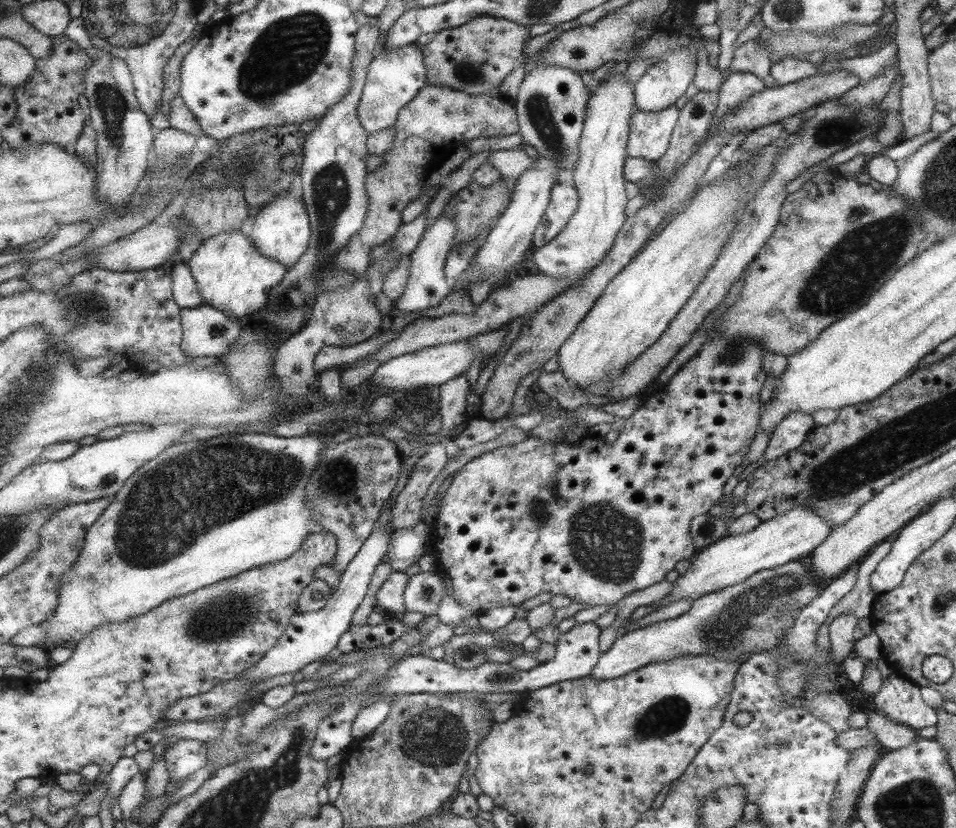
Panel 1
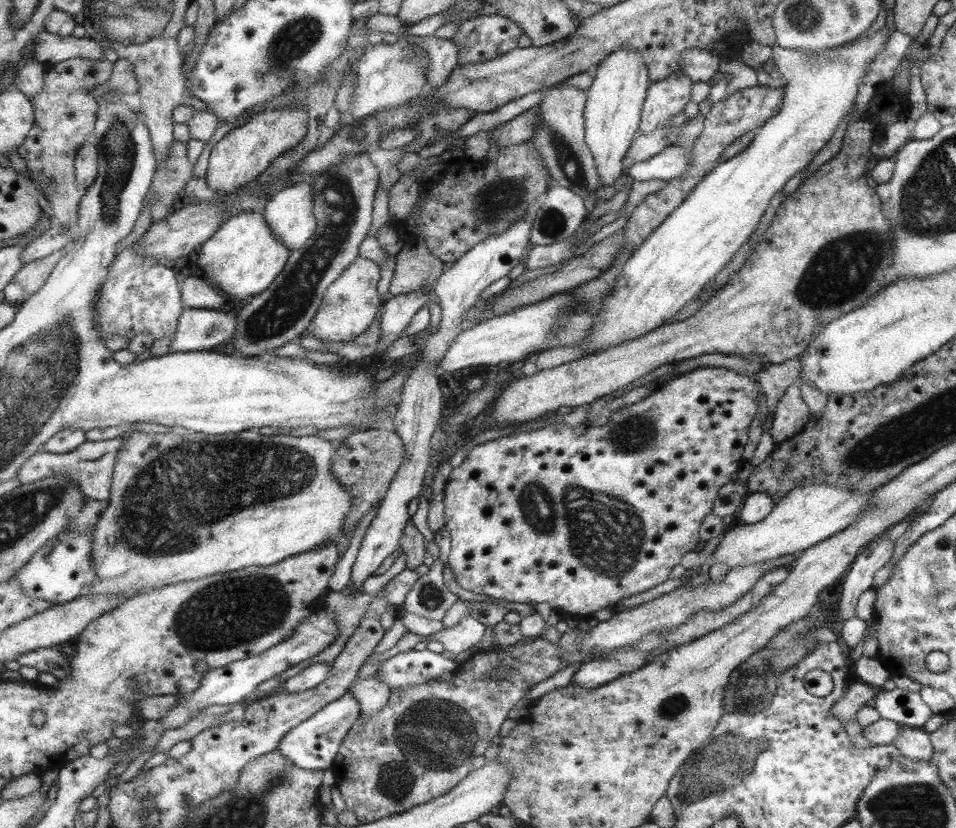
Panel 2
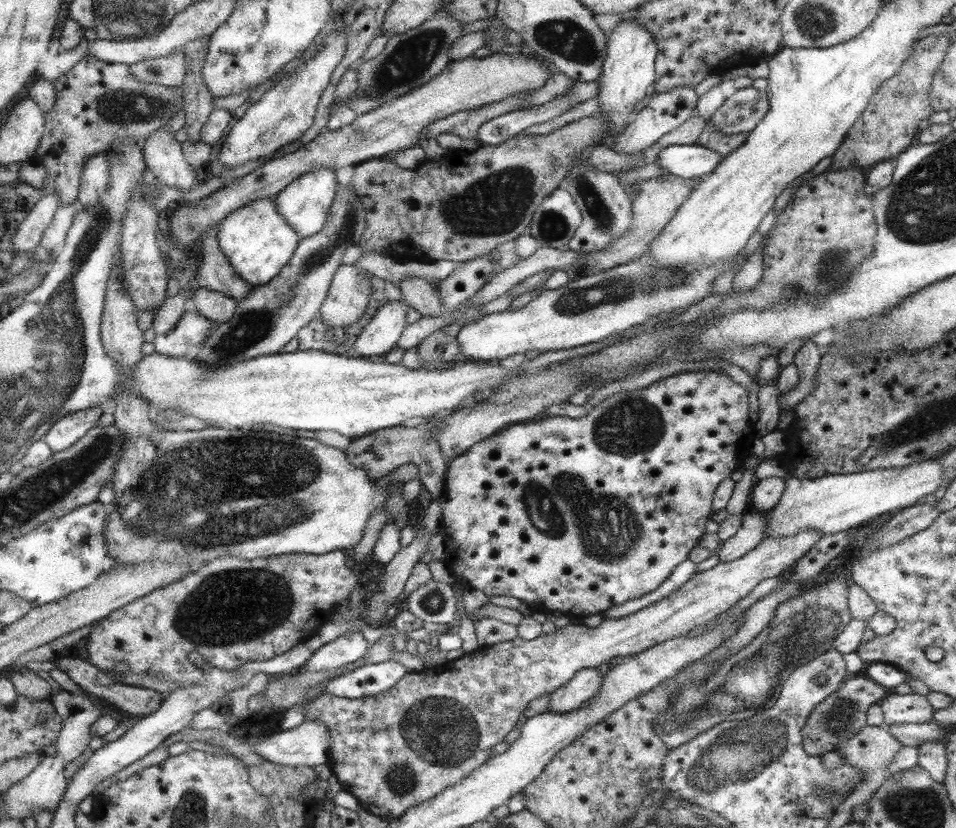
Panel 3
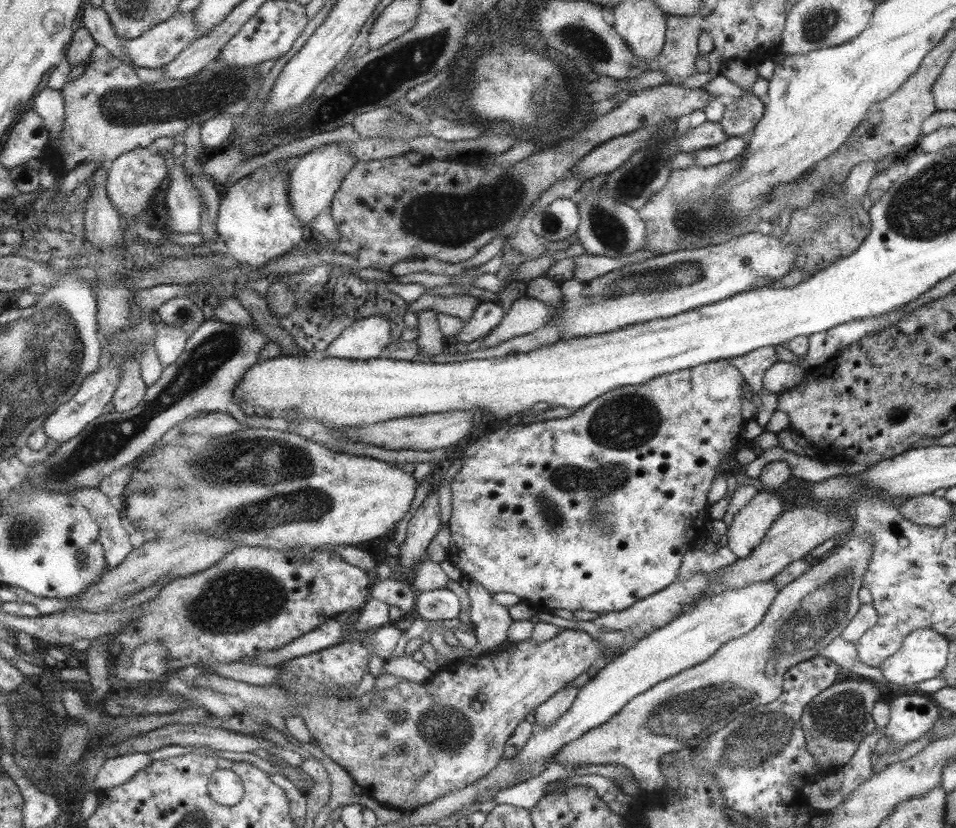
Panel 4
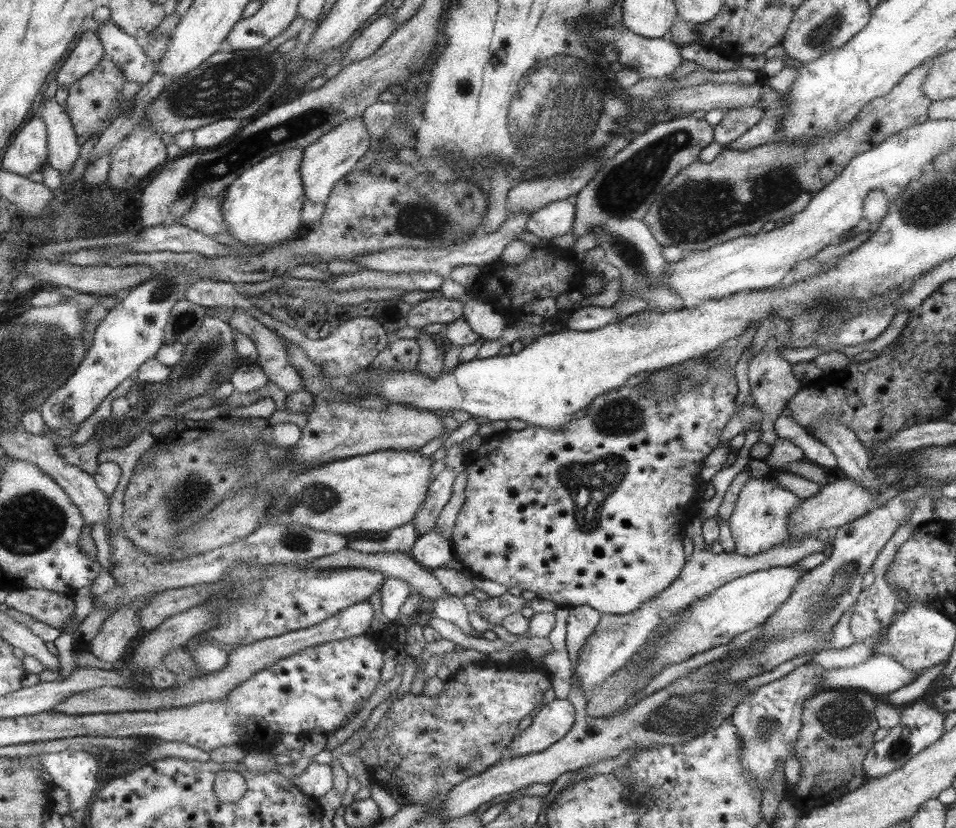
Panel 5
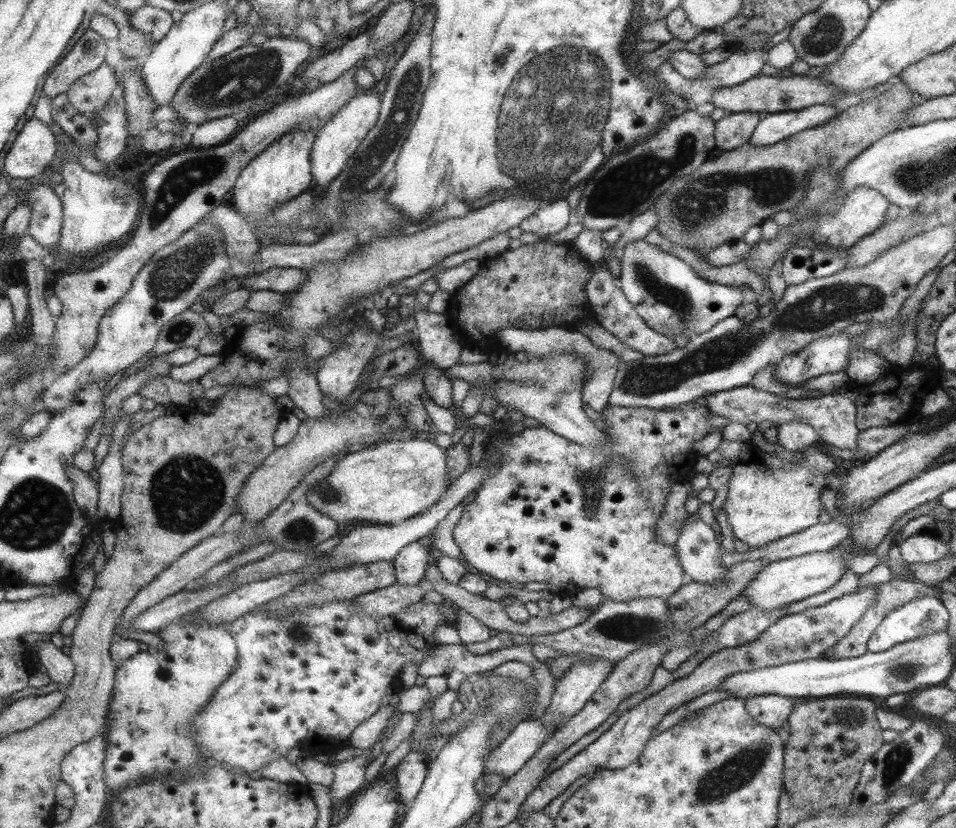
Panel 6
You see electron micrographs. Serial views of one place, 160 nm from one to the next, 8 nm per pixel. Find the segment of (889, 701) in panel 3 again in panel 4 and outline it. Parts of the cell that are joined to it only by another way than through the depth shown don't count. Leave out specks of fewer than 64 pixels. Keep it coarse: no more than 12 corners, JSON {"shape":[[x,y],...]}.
{"shape":[[897,696],[883,727],[892,747],[919,738],[939,720],[925,696]]}

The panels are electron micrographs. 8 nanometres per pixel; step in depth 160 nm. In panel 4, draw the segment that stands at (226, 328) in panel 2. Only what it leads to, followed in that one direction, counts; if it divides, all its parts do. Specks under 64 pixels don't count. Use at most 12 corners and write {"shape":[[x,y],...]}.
{"shape":[[158,323],[152,345],[164,366],[177,362],[190,334]]}

